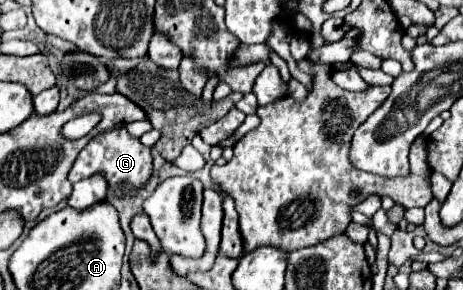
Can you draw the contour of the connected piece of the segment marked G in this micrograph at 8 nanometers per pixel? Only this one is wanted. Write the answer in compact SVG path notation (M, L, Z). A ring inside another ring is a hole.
M117 126L113 130L107 130L105 134L95 136L79 154L77 162L73 164L71 172L69 172L69 182L79 182L85 178L91 178L95 174L103 174L107 180L109 188L115 188L115 194L119 194L119 188L123 184L129 184L131 190L139 190L143 188L149 178L153 176L153 156L151 156L151 148L143 146L137 138L133 138L127 132L127 126Z

